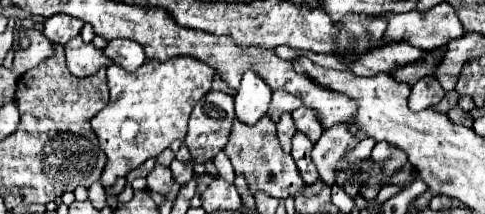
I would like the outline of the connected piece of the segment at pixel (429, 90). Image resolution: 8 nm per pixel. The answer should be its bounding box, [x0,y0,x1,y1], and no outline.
[408,77,444,111]

